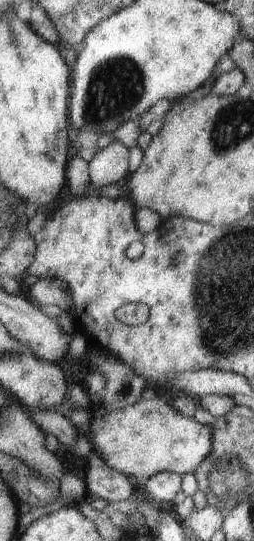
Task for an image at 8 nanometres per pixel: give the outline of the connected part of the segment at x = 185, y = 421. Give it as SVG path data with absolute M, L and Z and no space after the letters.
M156 396L148 400L141 399L137 404L127 408L108 409L103 416L93 417L91 420L90 435L88 440L85 440L89 454L93 454L94 451L104 463L99 466L118 470L135 482L139 479L147 481L164 472L180 475L194 473L212 451L213 437L215 437L211 425L199 424L194 417L189 418L181 414L174 405Z

